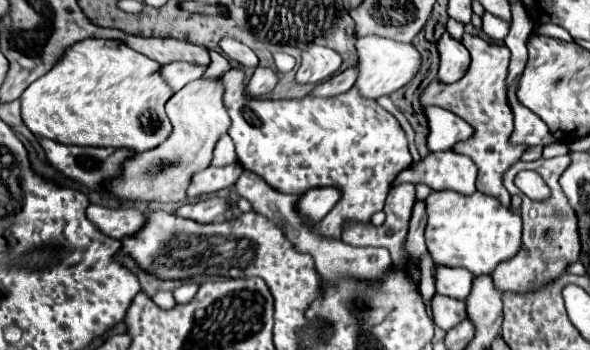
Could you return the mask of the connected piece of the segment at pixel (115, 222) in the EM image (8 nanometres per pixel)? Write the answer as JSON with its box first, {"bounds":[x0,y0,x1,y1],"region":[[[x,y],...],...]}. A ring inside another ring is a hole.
{"bounds":[87,205,147,239],"region":[[[91,205],[87,209],[87,217],[105,235],[115,237],[115,239],[133,237],[147,223],[147,215],[141,213],[135,207],[131,207],[131,209],[107,209],[107,207],[101,207],[101,205]]]}

